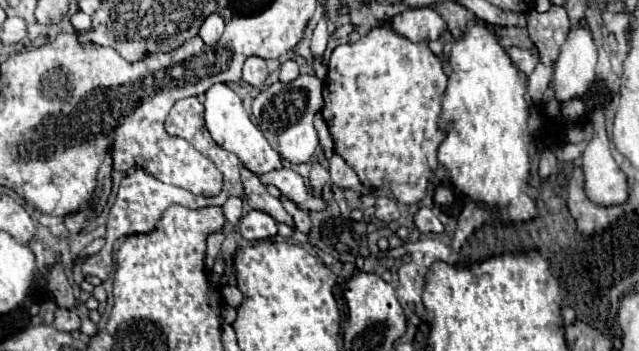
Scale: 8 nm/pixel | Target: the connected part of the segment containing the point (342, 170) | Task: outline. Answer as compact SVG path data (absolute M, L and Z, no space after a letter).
M333 154L333 158L329 160L329 174L331 174L331 182L333 182L335 186L339 186L339 188L355 190L355 192L361 192L361 194L369 194L375 190L371 187L363 186L363 184L359 182L357 174L355 174L355 172L347 166L347 162L345 162L341 156L337 156L337 154Z

